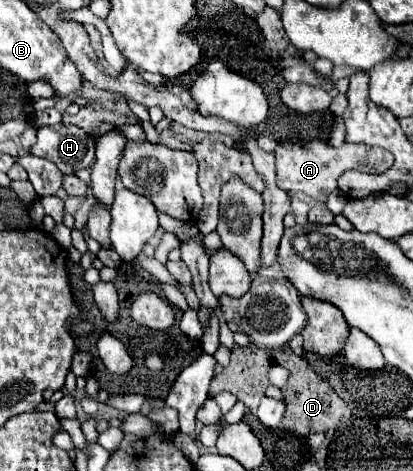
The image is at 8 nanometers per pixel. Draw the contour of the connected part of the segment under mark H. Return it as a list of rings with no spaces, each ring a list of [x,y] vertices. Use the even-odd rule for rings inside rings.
[[[45,125],[37,129],[37,143],[31,153],[53,161],[67,175],[95,161],[95,139],[77,125]]]

